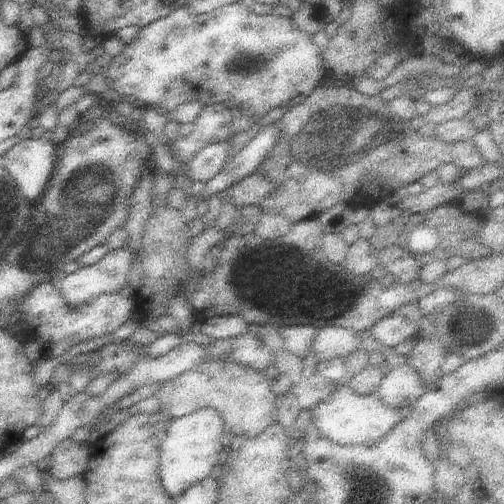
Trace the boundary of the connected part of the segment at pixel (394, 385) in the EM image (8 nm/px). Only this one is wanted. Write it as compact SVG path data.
M396 363L392 370L383 376L377 398L391 408L402 409L415 402L426 392L421 376L411 366Z

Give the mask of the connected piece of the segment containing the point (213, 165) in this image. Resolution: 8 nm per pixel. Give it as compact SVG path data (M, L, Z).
M220 141L199 150L185 168L189 182L207 183L211 178L214 178L221 171L223 162L228 158L229 148L230 141Z

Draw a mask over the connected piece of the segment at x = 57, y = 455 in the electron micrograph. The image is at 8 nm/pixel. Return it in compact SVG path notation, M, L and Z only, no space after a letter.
M72 438L64 439L50 455L50 476L57 481L65 481L76 475L83 475L88 468L90 452L91 448L87 444L78 444Z

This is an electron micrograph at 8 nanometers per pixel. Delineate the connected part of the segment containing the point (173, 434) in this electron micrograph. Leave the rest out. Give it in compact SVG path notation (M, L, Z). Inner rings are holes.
M203 408L189 416L175 418L167 430L167 438L159 446L159 474L163 490L177 500L185 490L210 476L211 470L219 464L223 420L217 410Z

